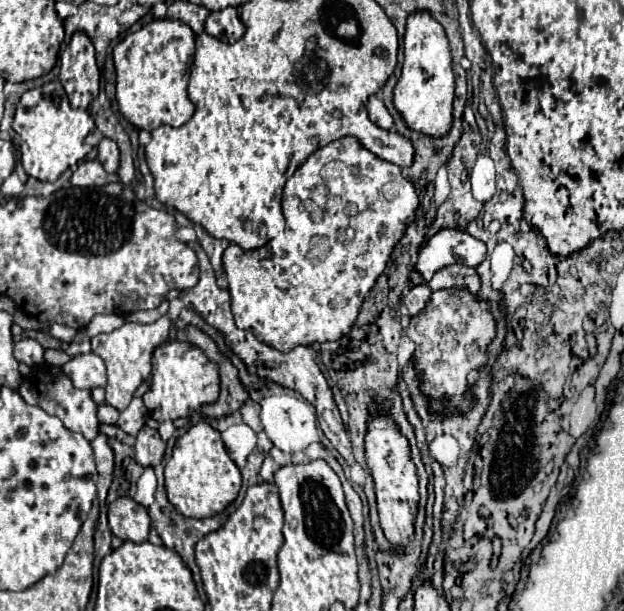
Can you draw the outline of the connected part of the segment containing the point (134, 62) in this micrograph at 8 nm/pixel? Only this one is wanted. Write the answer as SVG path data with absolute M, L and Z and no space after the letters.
M155 19L123 37L113 49L117 73L117 103L121 115L137 129L153 131L161 125L185 125L195 105L187 97L189 73L195 55L195 35L183 21Z

